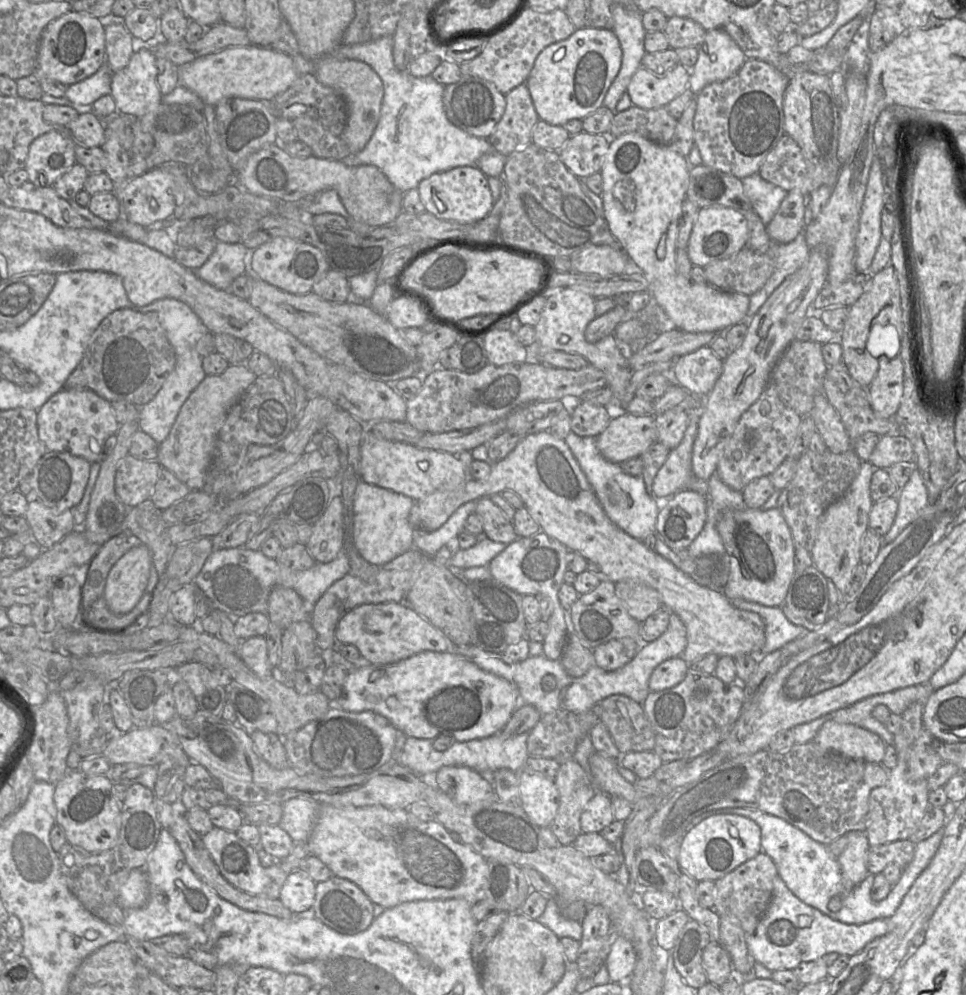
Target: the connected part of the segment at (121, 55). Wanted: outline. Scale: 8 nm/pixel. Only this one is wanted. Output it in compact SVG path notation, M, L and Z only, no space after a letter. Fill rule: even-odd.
M109 23L105 27L106 61L112 73L127 66L135 52L136 39L124 23Z

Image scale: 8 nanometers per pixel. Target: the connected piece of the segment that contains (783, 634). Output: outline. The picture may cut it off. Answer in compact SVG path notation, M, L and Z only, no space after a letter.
M741 598L732 599L731 602L738 609L755 612L763 619L765 624L765 643L761 649L763 655L808 632L805 627L790 622L781 607L765 606Z

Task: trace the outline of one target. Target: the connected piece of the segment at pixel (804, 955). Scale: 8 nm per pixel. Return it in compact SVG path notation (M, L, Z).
M777 875L773 880L772 900L755 932L747 935L746 943L755 962L771 971L793 970L801 962L816 960L831 952L852 956L891 929L890 918L878 918L862 924L848 924L832 919L801 901Z

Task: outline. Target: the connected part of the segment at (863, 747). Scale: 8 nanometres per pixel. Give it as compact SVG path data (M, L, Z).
M834 720L823 723L814 741L826 750L873 763L882 762L887 745L876 733Z

